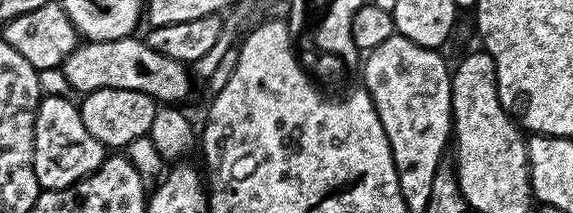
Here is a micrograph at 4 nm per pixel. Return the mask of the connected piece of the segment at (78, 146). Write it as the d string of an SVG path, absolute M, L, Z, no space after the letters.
M45 94L36 110L34 121L34 177L45 191L66 189L88 175L92 175L102 165L106 148L101 145L82 125L79 106L63 99L60 95Z

